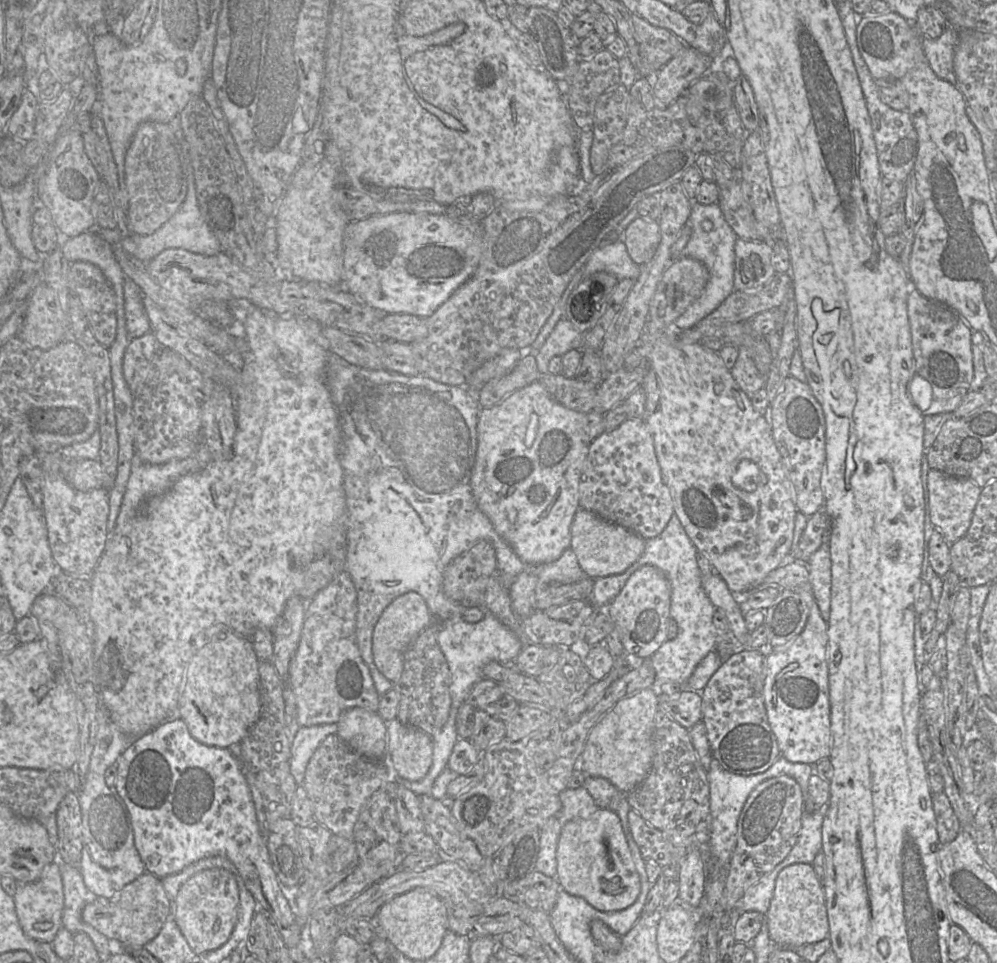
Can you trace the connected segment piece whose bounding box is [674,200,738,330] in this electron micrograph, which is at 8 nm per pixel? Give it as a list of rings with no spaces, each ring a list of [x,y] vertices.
[[[692,200],[691,214],[688,225],[692,229],[691,237],[682,251],[681,257],[689,257],[702,262],[709,272],[709,280],[698,299],[674,321],[674,328],[689,329],[718,308],[734,290],[735,252],[734,246],[738,239],[725,220],[717,203],[703,205]]]

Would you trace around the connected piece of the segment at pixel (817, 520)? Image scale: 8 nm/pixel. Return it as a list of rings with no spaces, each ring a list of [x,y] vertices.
[[[821,506],[808,518],[804,532],[793,554],[796,561],[808,563],[811,556],[824,542],[829,542],[831,520],[826,506]]]

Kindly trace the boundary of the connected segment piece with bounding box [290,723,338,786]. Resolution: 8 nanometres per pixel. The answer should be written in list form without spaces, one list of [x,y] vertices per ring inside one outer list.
[[[337,723],[301,727],[291,746],[290,772],[296,784],[302,785],[306,767],[312,755],[328,735],[335,735]]]

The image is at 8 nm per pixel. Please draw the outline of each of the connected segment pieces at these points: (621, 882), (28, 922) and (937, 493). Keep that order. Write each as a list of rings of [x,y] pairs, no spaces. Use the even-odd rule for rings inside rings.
[[[598,808],[589,819],[568,821],[561,830],[557,852],[557,880],[573,896],[584,898],[599,911],[620,911],[631,906],[641,891],[621,821],[614,811]]]
[[[59,860],[48,864],[38,880],[18,883],[13,900],[24,933],[37,941],[52,943],[62,926],[64,909],[64,891]]]
[[[929,469],[927,485],[930,521],[951,545],[968,531],[981,488],[967,478],[949,476],[936,469]]]

